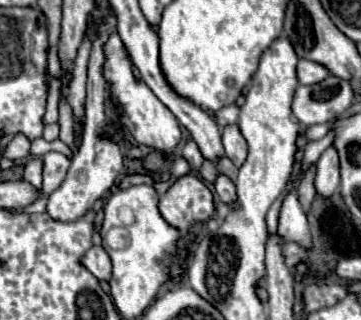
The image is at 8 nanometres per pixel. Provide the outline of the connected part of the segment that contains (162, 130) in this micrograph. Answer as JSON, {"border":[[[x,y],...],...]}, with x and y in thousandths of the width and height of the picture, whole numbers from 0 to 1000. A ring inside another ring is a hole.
{"border":[[[321,100],[294,131],[288,156],[294,156],[288,238],[305,256],[305,300],[343,331],[338,381],[355,394],[360,419],[371,425],[371,438],[382,450],[421,456],[421,463],[443,469],[460,494],[482,500],[488,481],[493,481],[488,475],[493,450],[504,438],[504,413],[499,413],[499,388],[493,388],[488,363],[427,300],[427,288],[399,256],[377,256],[371,250],[366,213],[360,213],[360,181],[355,181],[355,169],[343,156],[343,138],[338,138],[338,125],[332,125],[332,113]]]}

